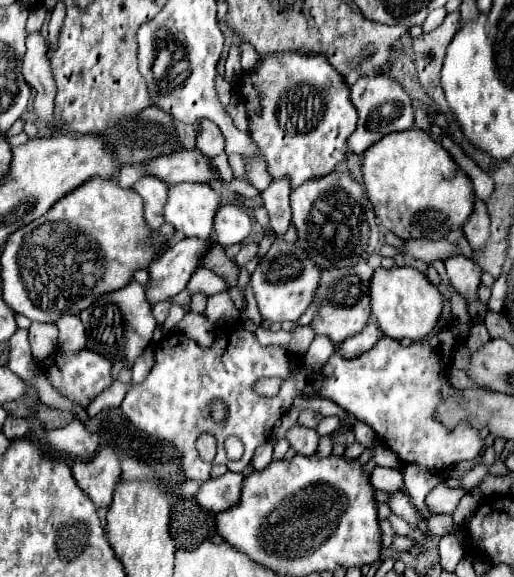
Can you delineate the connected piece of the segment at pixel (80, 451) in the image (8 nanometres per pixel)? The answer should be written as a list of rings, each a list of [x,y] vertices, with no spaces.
[[[72,421],[66,427],[56,427],[48,431],[46,441],[50,449],[64,451],[70,457],[76,459],[88,459],[94,455],[94,451],[100,445],[100,439],[96,433],[88,433],[80,421]]]

